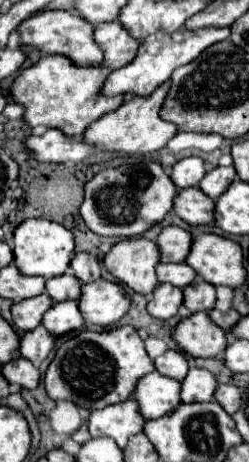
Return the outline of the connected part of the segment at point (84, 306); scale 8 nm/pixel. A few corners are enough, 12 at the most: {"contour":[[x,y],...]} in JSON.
{"contour":[[121,284],[83,286],[79,306],[87,324],[111,326],[131,298]]}

